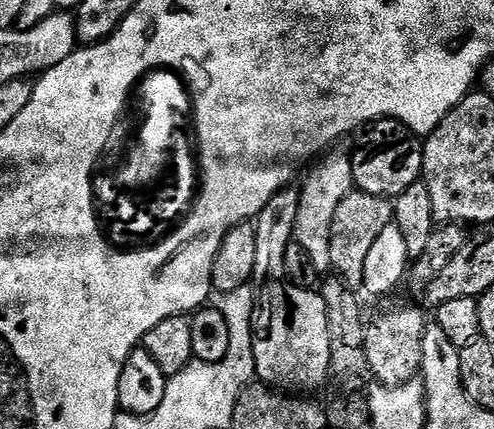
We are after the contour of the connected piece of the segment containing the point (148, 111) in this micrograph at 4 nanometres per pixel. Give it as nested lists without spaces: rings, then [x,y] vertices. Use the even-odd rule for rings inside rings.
[[[158,61],[155,69],[142,69],[142,73],[126,85],[122,105],[118,105],[118,113],[114,113],[114,125],[102,129],[102,149],[98,149],[94,165],[90,165],[90,217],[94,217],[98,241],[113,245],[123,253],[154,253],[154,249],[162,249],[166,241],[174,241],[174,237],[190,225],[190,217],[198,213],[202,193],[206,193],[206,149],[202,149],[200,140],[202,125],[192,125],[178,133],[182,129],[178,121],[185,117],[191,122],[198,117],[198,93],[190,93],[186,69]],[[174,157],[182,162],[170,165]]]

